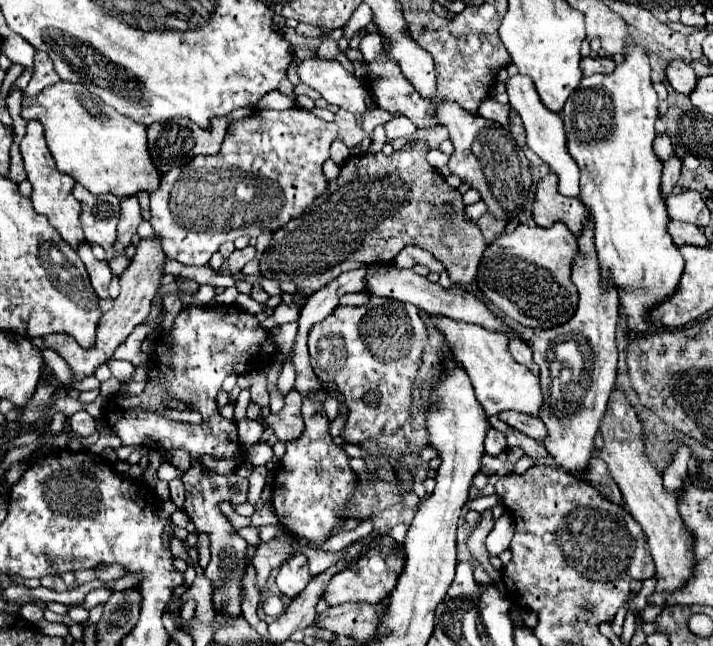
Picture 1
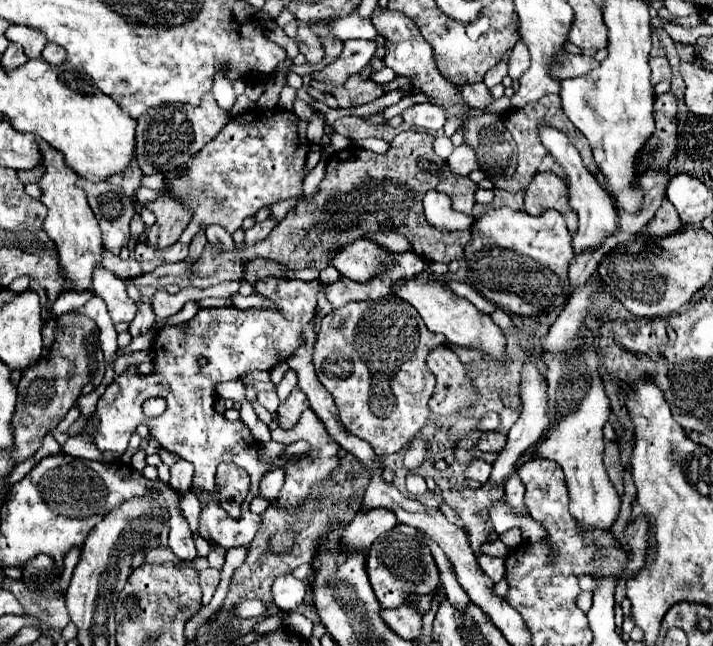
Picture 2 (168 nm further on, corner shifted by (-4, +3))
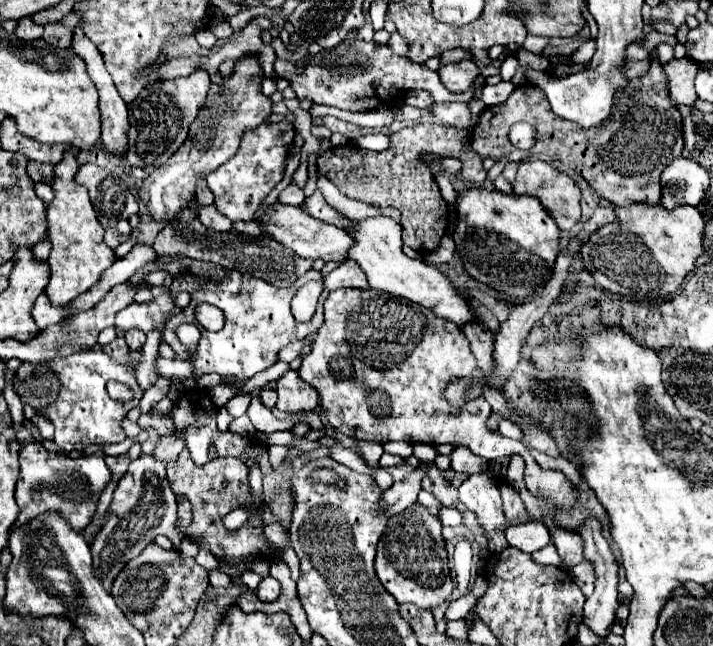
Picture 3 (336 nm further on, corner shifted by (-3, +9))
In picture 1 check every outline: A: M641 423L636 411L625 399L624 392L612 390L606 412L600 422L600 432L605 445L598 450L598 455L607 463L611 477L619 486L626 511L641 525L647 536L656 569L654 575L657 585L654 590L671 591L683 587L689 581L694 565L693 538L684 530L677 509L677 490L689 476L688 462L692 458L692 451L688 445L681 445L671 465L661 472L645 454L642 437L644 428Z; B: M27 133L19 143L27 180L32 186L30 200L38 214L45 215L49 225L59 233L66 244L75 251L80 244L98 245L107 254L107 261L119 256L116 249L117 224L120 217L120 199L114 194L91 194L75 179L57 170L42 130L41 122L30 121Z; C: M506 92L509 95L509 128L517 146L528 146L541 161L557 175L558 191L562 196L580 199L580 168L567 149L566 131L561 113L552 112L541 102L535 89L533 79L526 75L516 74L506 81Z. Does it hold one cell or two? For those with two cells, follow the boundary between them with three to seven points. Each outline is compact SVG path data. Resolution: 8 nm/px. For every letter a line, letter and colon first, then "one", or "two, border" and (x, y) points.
A: two, border (662, 472), (663, 487), (668, 491), (676, 491)
B: two, border (75, 182), (71, 192), (79, 202), (80, 224), (84, 237), (88, 242)
C: two, border (511, 109), (517, 113), (522, 122), (526, 144)

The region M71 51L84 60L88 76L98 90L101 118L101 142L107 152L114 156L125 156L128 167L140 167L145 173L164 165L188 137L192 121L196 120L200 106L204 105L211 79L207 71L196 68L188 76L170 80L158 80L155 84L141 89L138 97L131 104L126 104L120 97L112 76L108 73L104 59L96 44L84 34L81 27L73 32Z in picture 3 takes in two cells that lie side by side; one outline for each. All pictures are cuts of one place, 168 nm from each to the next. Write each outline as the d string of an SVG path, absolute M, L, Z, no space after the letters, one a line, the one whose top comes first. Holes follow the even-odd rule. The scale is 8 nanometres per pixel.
M81 27L77 28L73 32L73 37L71 41L71 51L78 55L84 60L87 65L88 76L91 77L92 83L98 90L99 96L99 108L100 108L100 118L101 118L101 142L102 146L107 150L107 152L113 154L114 156L124 156L128 149L127 132L129 129L129 111L128 106L124 102L124 99L120 97L116 85L114 85L114 80L112 76L108 73L106 65L104 64L104 59L101 56L100 51L97 49L96 44L93 44L91 39L84 34Z
M196 68L188 76L170 80L158 80L155 84L141 89L138 97L127 104L129 111L129 129L127 132L128 149L124 154L128 167L140 167L145 173L164 165L188 137L192 121L196 120L200 106L204 105L211 87L207 71Z

